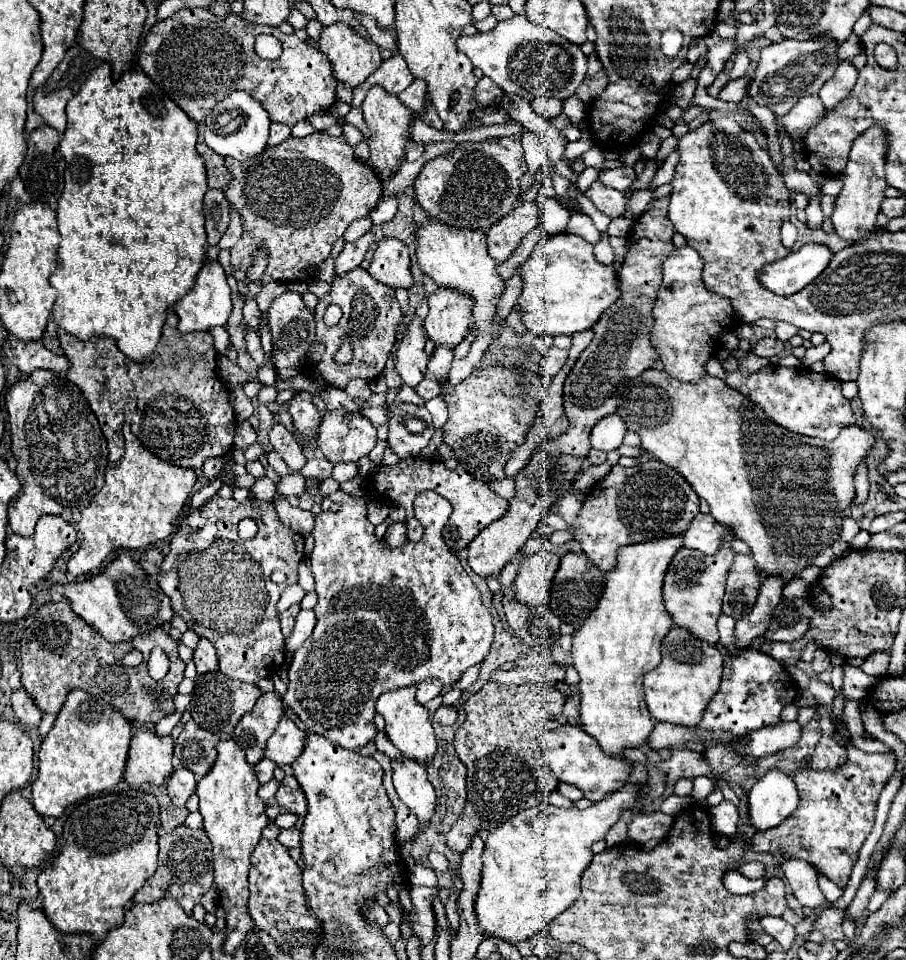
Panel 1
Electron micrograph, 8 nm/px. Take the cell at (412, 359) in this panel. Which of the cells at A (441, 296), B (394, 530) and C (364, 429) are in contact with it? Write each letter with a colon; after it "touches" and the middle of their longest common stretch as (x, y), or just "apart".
A: touches (425, 330)
B: apart
C: apart

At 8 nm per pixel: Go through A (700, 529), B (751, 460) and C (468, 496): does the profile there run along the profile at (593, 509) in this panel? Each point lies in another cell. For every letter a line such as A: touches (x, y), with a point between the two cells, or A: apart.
A: touches (689, 526)
B: touches (680, 474)
C: apart

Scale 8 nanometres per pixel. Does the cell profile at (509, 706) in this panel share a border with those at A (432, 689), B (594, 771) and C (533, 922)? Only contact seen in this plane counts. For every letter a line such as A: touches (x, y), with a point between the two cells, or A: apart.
A: apart
B: touches (550, 768)
C: touches (517, 814)

